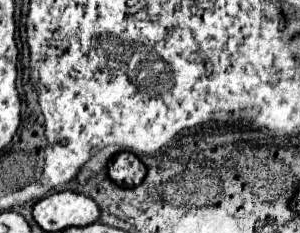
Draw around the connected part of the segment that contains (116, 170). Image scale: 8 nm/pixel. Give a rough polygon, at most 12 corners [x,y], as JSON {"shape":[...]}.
{"shape":[[129,151],[113,155],[107,175],[119,187],[135,187],[147,167]]}

